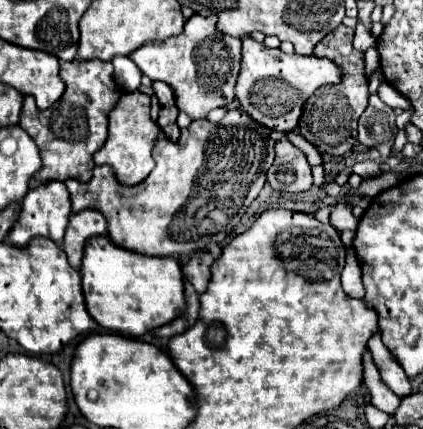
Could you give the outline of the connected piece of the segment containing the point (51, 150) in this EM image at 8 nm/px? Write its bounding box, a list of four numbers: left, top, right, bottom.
[19,60,119,182]

